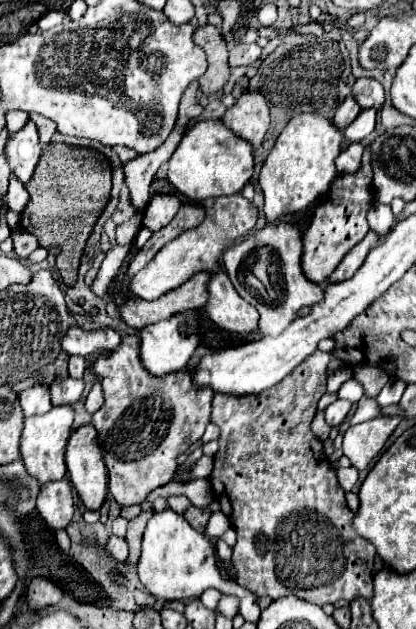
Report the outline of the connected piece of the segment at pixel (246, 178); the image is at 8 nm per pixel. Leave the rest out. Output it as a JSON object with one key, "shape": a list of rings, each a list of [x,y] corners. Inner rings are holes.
{"shape":[[[202,120],[196,122],[178,144],[170,158],[168,180],[174,190],[190,200],[206,200],[218,196],[232,196],[240,192],[252,178],[254,154],[252,146],[236,136],[222,120]]]}

